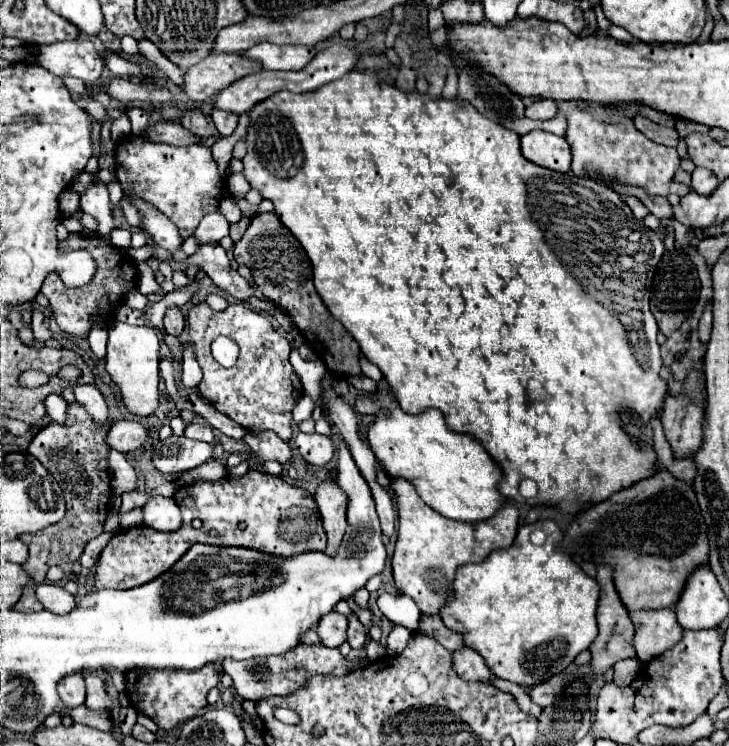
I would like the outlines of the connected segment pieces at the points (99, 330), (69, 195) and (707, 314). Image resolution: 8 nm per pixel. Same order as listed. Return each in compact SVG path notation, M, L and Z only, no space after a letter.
M94 326L94 330L88 334L88 342L92 352L96 354L96 358L102 360L106 356L108 334L106 334L106 326Z
M68 188L68 190L64 190L64 192L60 194L58 204L60 204L62 216L72 216L72 214L76 214L78 208L80 208L80 194L78 194L76 190Z
M708 302L704 308L698 325L698 334L702 343L708 343L712 332L713 316L712 302Z

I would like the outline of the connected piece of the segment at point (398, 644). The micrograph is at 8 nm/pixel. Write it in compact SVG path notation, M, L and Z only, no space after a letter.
M394 626L392 632L388 634L388 654L400 654L408 642L408 638L412 636L412 632L404 626Z

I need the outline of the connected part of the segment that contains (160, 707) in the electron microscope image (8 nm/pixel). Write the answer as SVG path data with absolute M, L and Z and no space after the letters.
M214 664L204 666L204 670L160 670L160 674L152 674L152 670L130 670L126 674L126 692L132 704L146 716L150 716L160 728L170 730L188 718L194 718L208 706L208 692L218 684L218 674Z

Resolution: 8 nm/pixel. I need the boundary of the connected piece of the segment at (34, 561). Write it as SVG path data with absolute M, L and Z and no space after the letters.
M80 404L68 406L68 424L52 422L44 430L40 430L28 446L28 452L36 456L46 470L60 484L66 498L66 514L62 522L48 526L38 532L22 534L20 540L30 548L30 558L22 564L24 570L36 584L46 580L46 572L50 566L60 566L66 576L70 576L70 566L76 558L80 558L88 540L100 536L104 532L104 522L108 514L108 504L112 498L110 490L110 472L108 472L108 448L106 434L110 424L98 426L84 412Z

